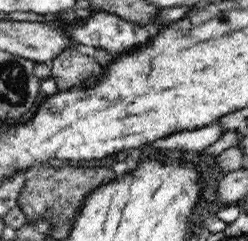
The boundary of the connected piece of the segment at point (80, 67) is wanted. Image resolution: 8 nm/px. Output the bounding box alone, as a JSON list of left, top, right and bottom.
[49,43,102,90]

